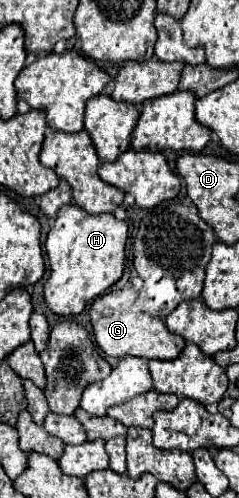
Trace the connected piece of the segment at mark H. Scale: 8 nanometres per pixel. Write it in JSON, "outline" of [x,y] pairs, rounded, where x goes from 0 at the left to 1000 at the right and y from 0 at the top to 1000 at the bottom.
{"outline":[[[272,412],[230,436],[230,448],[188,480],[188,504],[213,532],[213,552],[188,568],[188,608],[230,633],[331,633],[356,612],[431,592],[464,572],[481,572],[515,552],[515,528],[523,528],[523,488],[531,488],[531,448],[490,444],[464,428],[431,432],[372,432],[322,412]]]}

